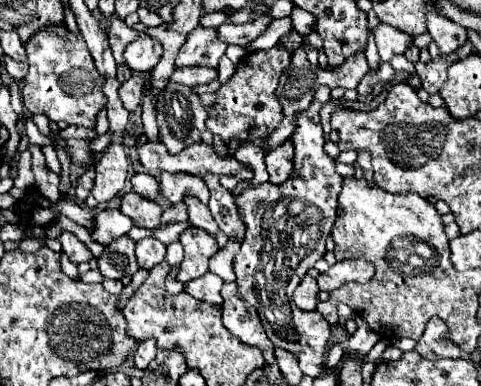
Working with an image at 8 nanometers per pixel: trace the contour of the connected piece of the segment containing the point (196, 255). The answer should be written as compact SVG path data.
M195 226L187 228L181 234L181 244L185 248L185 258L179 266L177 280L185 284L185 282L195 280L195 278L203 276L205 272L209 272L209 258L219 250L219 246L211 234L207 234L205 230L199 230Z

